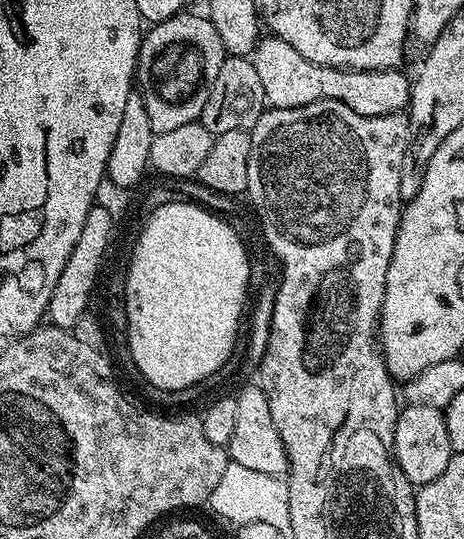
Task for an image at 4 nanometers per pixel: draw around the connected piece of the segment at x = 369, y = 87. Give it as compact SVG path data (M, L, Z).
M275 35L261 36L250 60L258 71L264 100L274 109L302 107L306 103L334 99L346 103L346 107L350 107L350 111L358 111L358 115L373 117L399 113L408 104L410 77L400 69L339 69L310 63L310 59L302 59L290 43Z

